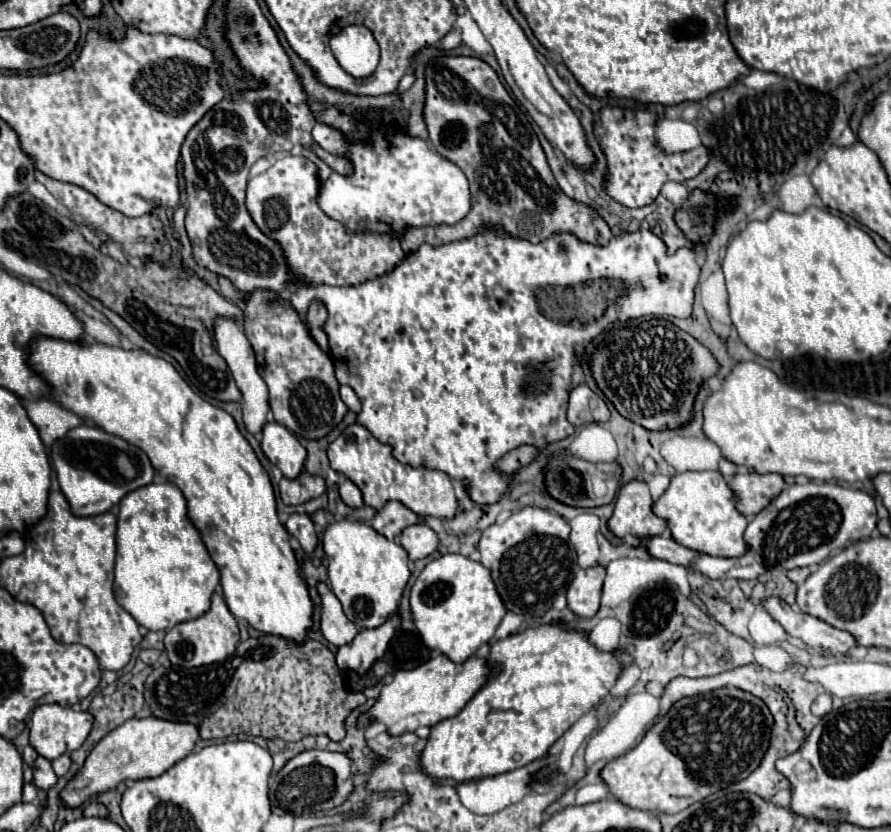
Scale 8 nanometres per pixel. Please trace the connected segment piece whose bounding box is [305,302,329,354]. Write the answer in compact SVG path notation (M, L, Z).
M313 302L311 308L307 310L305 314L305 324L307 324L307 330L311 334L311 338L321 346L321 350L325 354L329 354L329 344L327 344L327 334L323 330L323 324L327 320L327 310L319 304L319 302Z

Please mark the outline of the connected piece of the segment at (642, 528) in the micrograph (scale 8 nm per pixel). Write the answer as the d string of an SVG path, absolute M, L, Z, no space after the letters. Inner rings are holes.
M629 482L619 490L615 500L613 516L607 526L617 538L625 538L627 534L637 538L661 536L667 528L667 522L653 514L651 510L651 494L643 482Z

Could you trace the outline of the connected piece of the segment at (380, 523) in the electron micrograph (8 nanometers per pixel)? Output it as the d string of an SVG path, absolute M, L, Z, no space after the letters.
M389 502L389 504L385 504L377 512L377 516L375 516L375 520L373 520L371 526L379 534L383 534L385 538L393 540L395 536L401 534L403 528L413 526L413 524L425 524L425 518L419 516L419 514L415 514L415 512L411 512L401 502Z

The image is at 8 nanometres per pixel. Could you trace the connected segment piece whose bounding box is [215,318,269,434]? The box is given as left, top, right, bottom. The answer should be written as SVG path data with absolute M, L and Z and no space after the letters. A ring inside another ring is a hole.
M217 318L215 322L215 340L217 340L217 350L219 354L225 358L225 362L229 364L233 378L237 382L237 388L243 394L243 422L245 428L251 434L259 434L267 422L267 412L269 412L269 392L267 392L267 384L265 380L259 376L257 372L257 362L255 362L255 354L253 348L247 340L247 336L243 334L243 328L235 322L235 320L227 320L227 318Z

